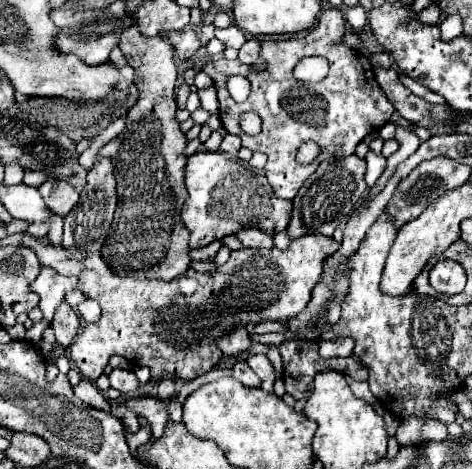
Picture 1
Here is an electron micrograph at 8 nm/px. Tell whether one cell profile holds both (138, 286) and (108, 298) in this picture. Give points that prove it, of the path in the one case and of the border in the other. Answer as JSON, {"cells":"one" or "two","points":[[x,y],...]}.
{"cells":"one","points":[[124,292]]}

